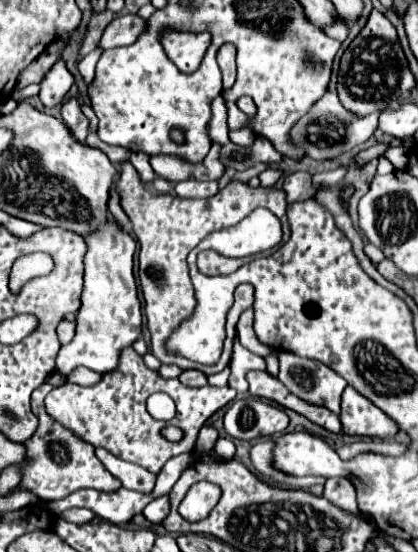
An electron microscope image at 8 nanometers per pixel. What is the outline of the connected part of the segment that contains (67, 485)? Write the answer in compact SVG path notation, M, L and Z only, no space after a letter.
M43 384L31 396L33 398L33 414L39 418L39 428L25 442L29 466L23 470L21 486L35 492L43 502L65 498L81 488L95 488L95 490L103 490L103 492L119 490L121 482L103 466L103 462L99 462L99 458L95 456L95 448L89 442L79 440L77 436L69 434L67 428L63 428L57 420L53 420L45 412L43 400L53 388L55 386L51 386L51 384Z

